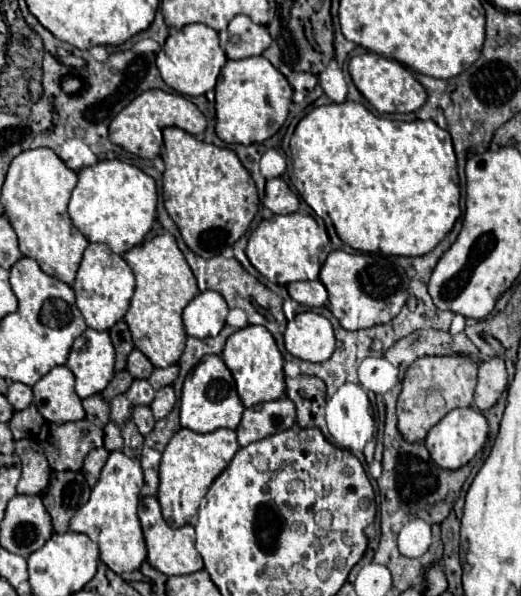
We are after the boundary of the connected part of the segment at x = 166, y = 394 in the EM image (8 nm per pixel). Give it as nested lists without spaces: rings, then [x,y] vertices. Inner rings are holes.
[[[163,387],[157,391],[155,395],[155,401],[149,405],[151,411],[153,411],[153,417],[155,419],[163,419],[171,413],[175,405],[175,393],[173,393],[173,387]]]

